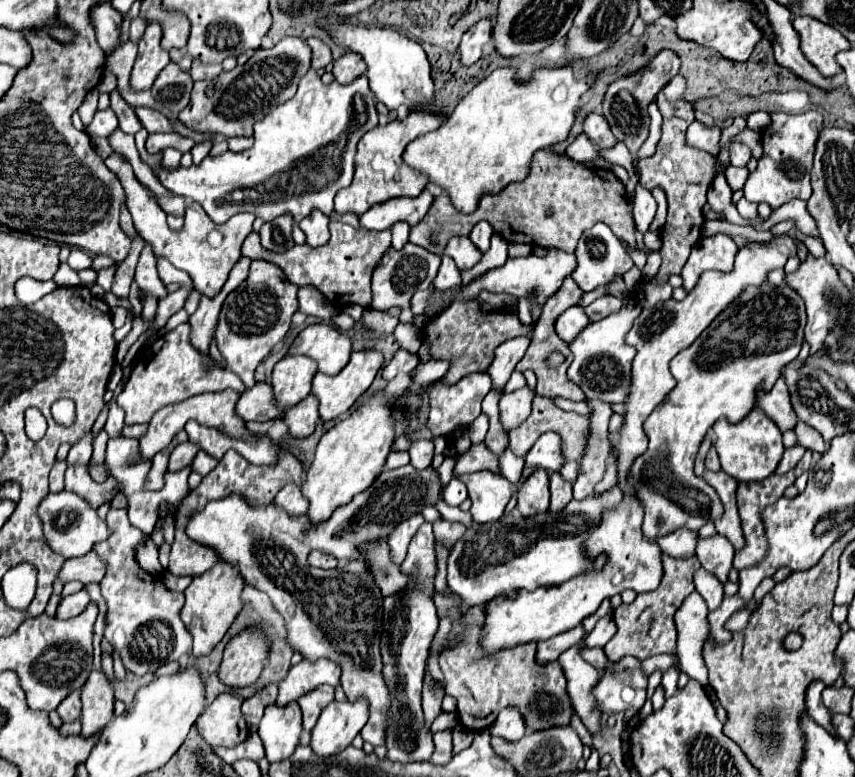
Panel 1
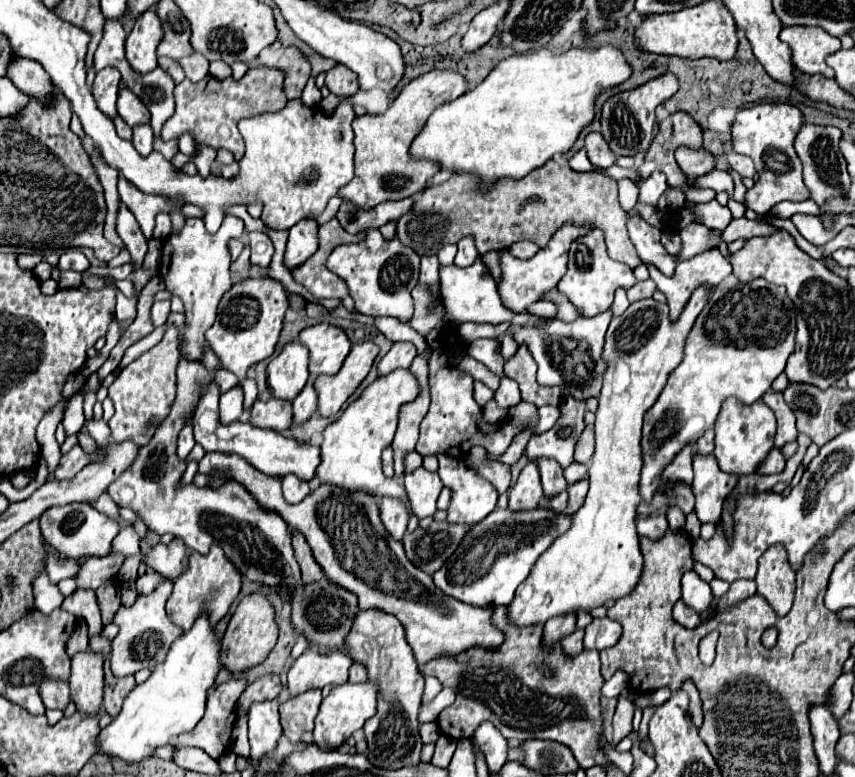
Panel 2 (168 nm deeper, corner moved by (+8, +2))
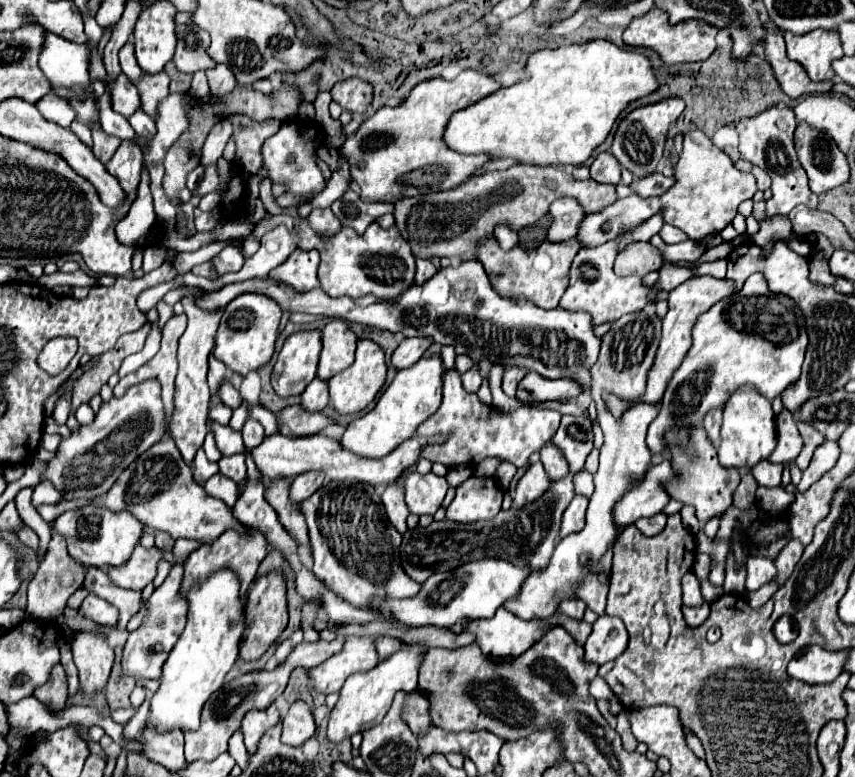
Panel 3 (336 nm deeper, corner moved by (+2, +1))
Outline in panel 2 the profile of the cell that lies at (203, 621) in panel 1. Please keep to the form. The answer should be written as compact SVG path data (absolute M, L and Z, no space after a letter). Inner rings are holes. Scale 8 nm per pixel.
M216 544L210 548L210 552L206 556L202 556L198 552L190 552L188 568L174 580L174 590L172 590L172 594L170 594L168 602L166 602L168 616L182 630L190 630L194 620L198 618L198 612L202 612L202 606L204 606L202 598L210 596L208 602L206 602L208 620L210 620L210 624L216 624L228 612L230 604L238 596L240 584L242 584L242 574L236 570L236 566L226 558L222 548L218 548Z

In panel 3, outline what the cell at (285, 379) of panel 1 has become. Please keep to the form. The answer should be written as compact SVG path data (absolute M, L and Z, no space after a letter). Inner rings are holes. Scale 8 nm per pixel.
M298 331L290 335L272 371L272 387L280 397L300 395L316 377L320 355L320 331Z

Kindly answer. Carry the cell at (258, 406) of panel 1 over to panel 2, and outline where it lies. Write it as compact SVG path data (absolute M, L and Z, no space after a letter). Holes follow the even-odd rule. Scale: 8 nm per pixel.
M272 398L270 402L256 400L250 410L250 422L254 422L258 428L284 432L292 426L292 402L276 398Z

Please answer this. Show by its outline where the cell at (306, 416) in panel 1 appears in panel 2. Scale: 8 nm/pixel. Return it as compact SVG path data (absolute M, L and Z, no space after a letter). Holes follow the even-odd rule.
M312 380L304 386L304 390L294 398L294 424L304 424L318 408L318 394L312 386Z

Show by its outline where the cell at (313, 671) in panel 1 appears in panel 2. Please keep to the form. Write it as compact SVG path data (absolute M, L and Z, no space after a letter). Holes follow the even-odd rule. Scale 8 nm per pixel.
M308 646L288 670L290 696L298 696L312 688L324 688L328 684L338 686L348 680L350 666L352 660L344 652L322 654L318 648Z

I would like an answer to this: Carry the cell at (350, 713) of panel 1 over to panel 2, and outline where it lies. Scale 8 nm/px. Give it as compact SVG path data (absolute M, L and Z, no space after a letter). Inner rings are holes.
M360 682L360 684L340 684L334 686L332 692L322 700L320 712L316 716L316 726L314 726L314 742L322 750L336 750L342 746L356 730L364 726L368 718L376 714L376 694L378 694L378 684L376 682Z

